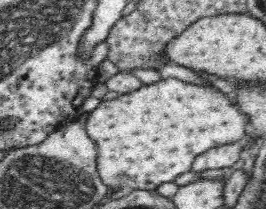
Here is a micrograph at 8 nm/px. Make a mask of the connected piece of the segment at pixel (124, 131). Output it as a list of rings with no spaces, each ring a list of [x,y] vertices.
[[[166,78],[162,82],[142,86],[130,94],[116,100],[101,100],[98,106],[88,112],[86,132],[96,142],[98,150],[98,174],[102,182],[110,188],[130,186],[134,190],[155,190],[158,184],[172,182],[176,176],[190,170],[194,158],[214,146],[239,142],[246,139],[248,115],[240,114],[230,100],[206,86],[180,82],[176,78]]]

